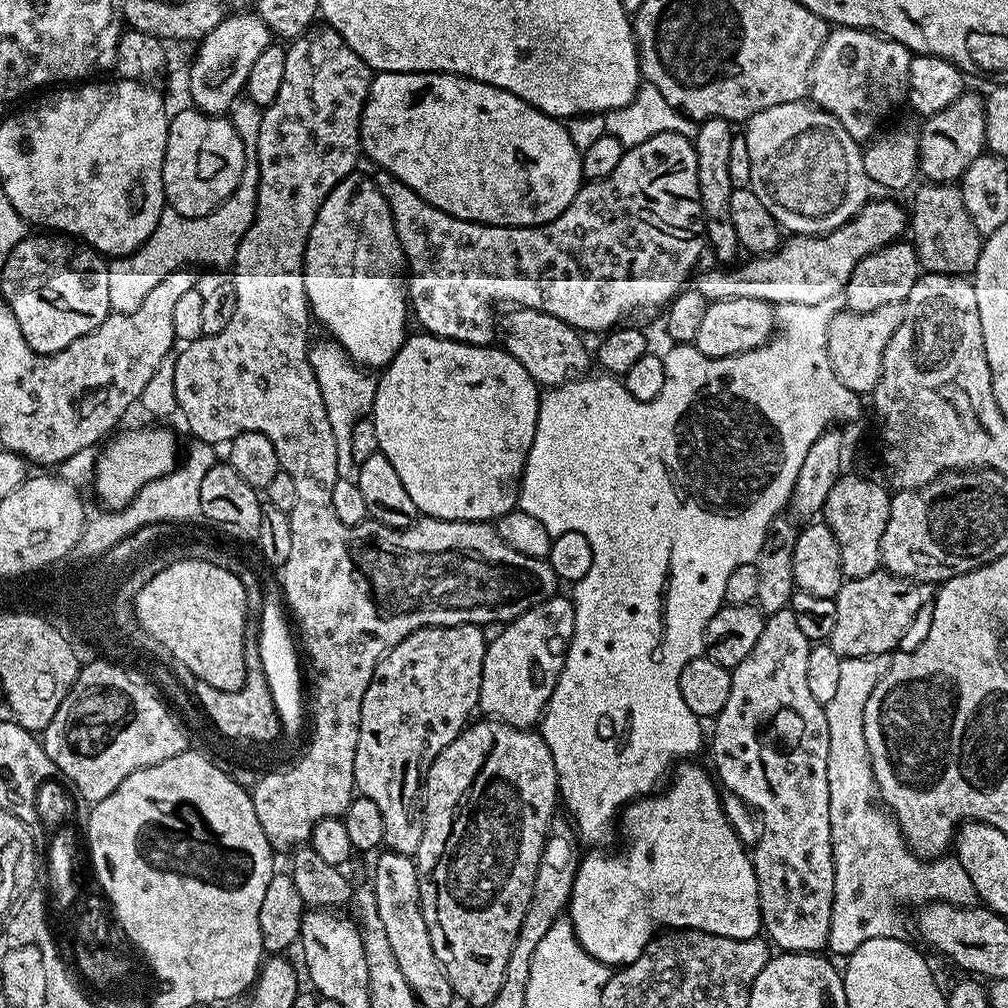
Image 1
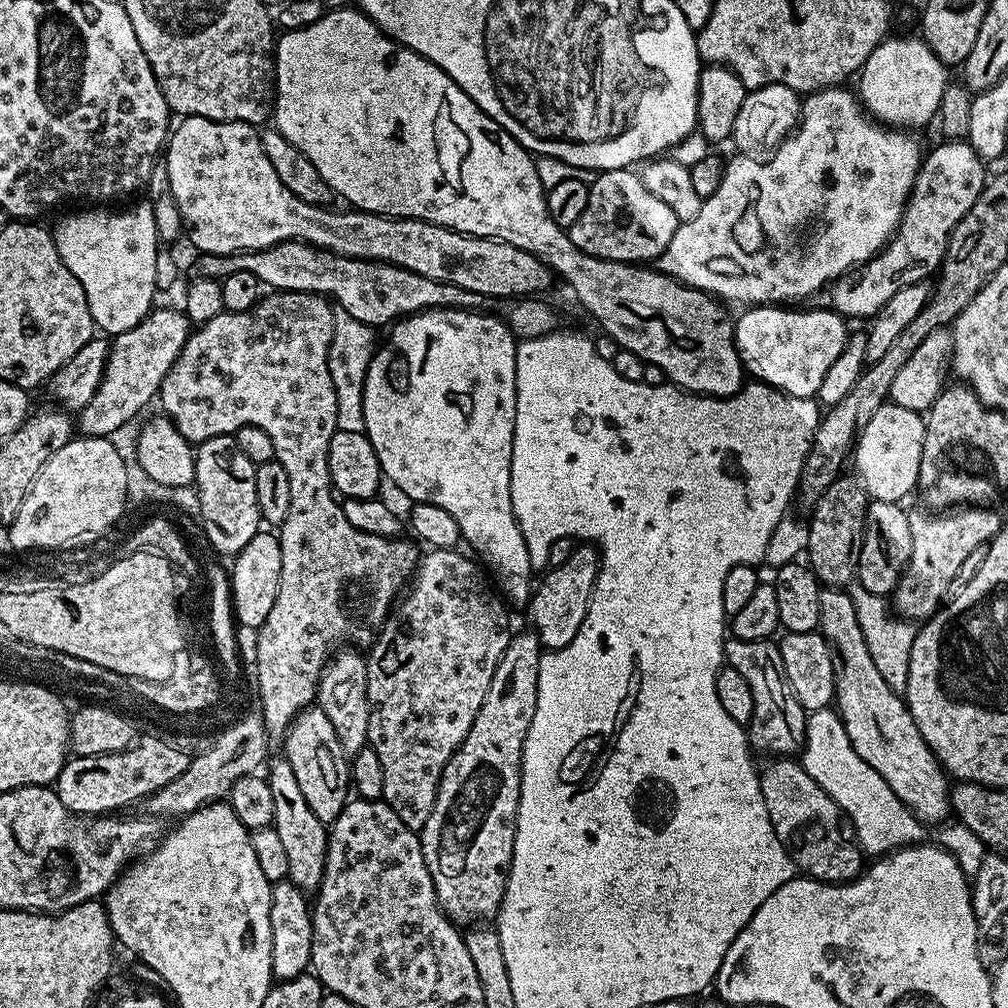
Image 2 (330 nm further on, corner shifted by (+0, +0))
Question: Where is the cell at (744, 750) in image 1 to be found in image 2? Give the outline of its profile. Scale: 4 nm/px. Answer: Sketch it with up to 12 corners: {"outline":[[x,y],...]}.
{"outline":[[724,641],[727,667],[754,694],[749,745],[792,756],[806,713],[779,643]]}

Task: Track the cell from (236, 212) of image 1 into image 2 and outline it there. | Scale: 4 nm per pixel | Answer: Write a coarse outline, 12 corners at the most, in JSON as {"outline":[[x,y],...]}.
{"outline":[[333,307],[328,347],[336,427],[364,432],[377,329]]}

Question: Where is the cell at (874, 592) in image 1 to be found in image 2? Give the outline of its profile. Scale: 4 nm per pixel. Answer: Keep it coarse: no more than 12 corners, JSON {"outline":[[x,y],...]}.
{"outline":[[988,506],[908,512],[912,549],[890,604],[913,622],[999,534]]}

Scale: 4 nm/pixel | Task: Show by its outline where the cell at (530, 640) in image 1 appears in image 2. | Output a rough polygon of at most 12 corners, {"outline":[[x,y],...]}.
{"outline":[[587,542],[548,568],[526,605],[545,649],[586,618],[600,553]]}

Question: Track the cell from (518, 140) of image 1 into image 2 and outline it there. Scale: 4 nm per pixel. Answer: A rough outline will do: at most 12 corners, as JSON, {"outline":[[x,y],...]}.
{"outline":[[355,6],[274,44],[274,127],[353,209],[534,254],[685,392],[709,293],[600,260],[533,153]]}

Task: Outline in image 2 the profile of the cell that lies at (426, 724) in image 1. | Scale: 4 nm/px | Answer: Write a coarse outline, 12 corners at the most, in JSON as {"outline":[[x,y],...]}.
{"outline":[[460,550],[367,653],[383,801],[419,833],[512,641]]}

